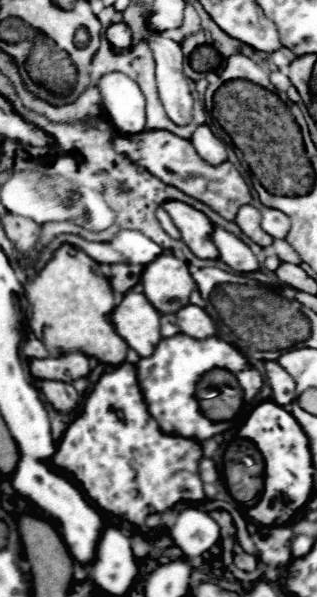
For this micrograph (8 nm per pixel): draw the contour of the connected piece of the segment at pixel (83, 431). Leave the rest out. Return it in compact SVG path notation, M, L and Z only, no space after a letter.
M122 363L114 371L100 377L84 403L82 415L70 423L52 457L56 467L68 471L96 505L116 517L128 519L134 525L142 525L152 513L164 513L166 509L172 509L178 501L204 501L204 489L198 475L200 459L202 447L198 441L168 435L150 417L136 379L136 367L132 363Z

